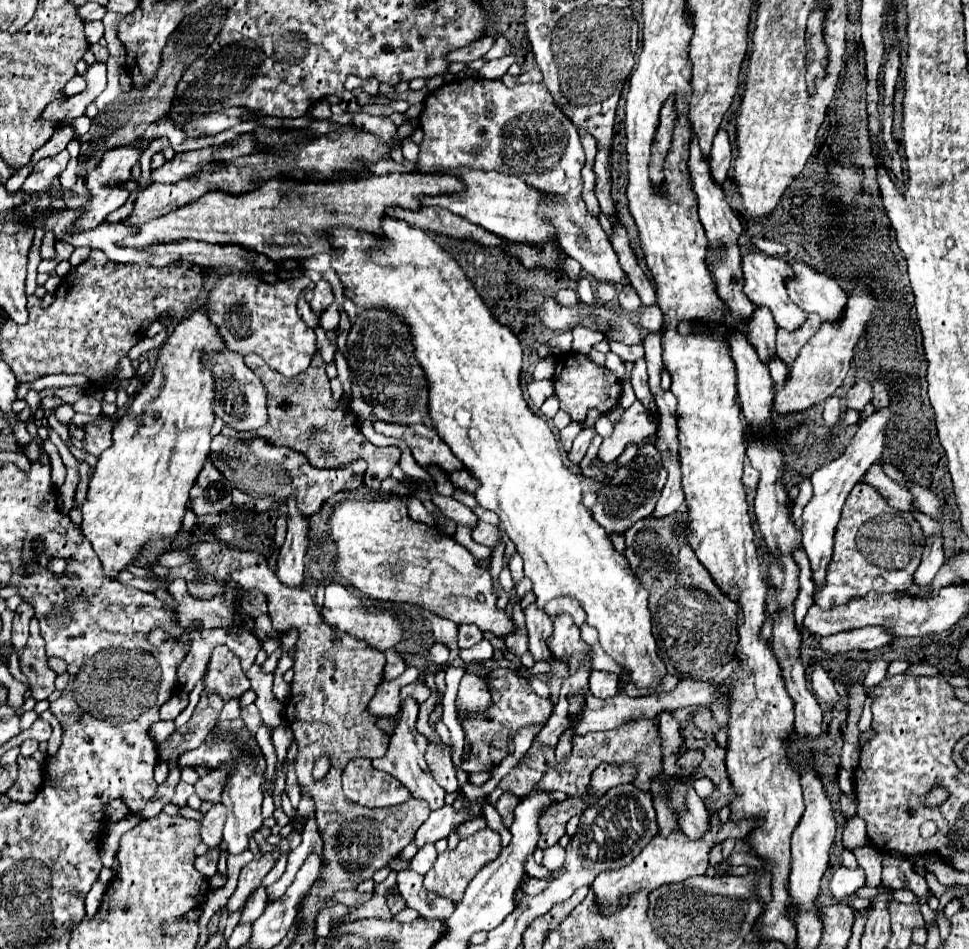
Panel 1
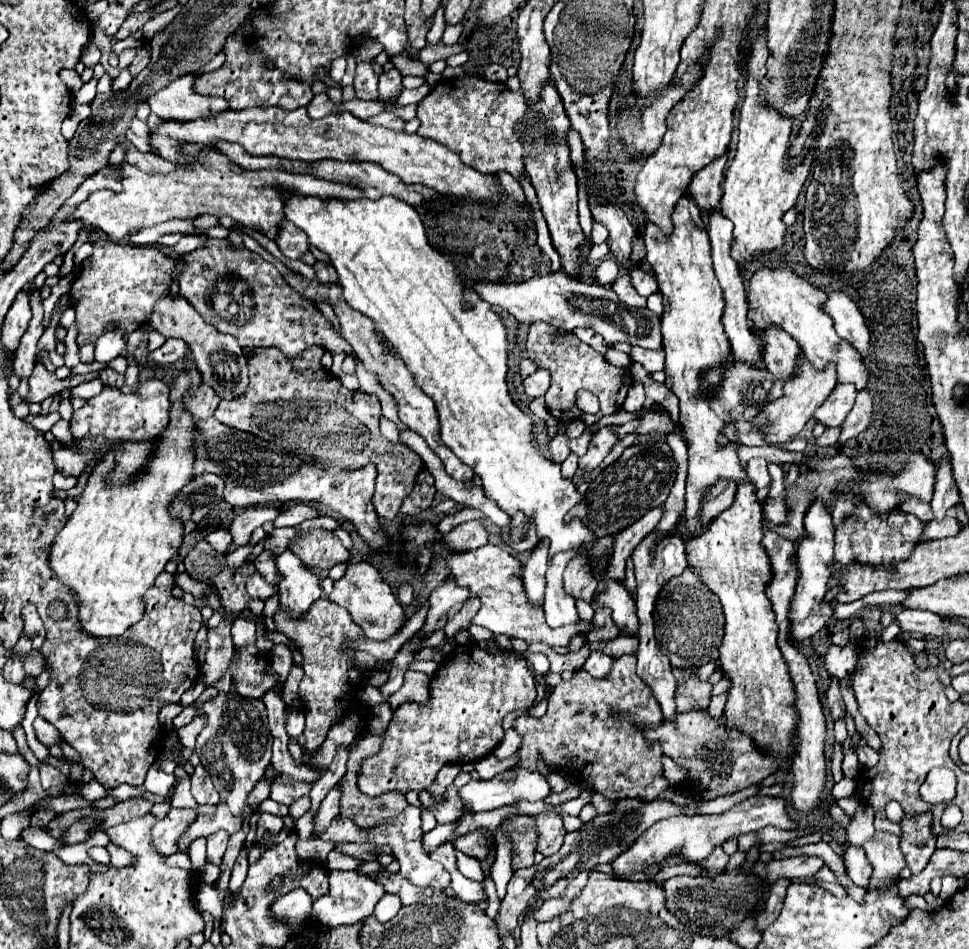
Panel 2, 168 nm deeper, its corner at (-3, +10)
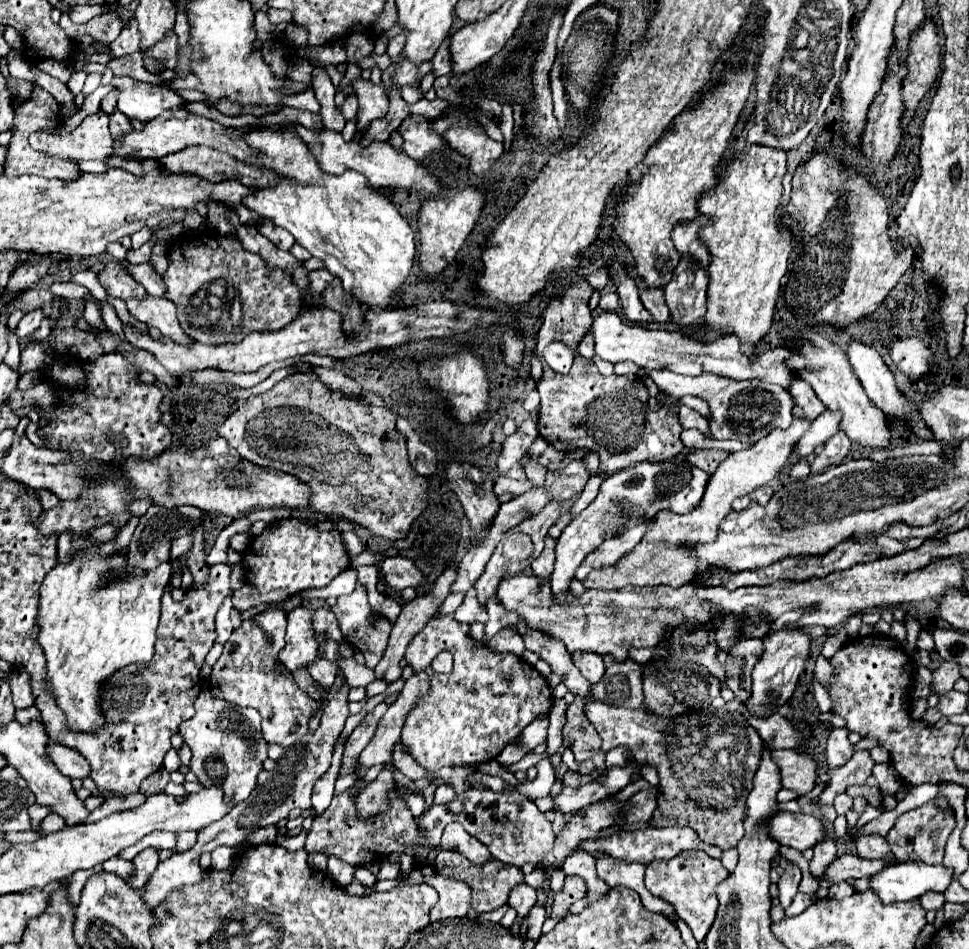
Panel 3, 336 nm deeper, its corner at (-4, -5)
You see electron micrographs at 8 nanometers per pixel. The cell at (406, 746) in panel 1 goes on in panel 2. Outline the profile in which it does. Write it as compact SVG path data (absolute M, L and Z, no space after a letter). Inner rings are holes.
M450 787L446 791L448 801L444 803L434 803L434 797L426 791L420 793L420 803L424 803L428 809L433 813L438 823L454 823L464 815L463 805L458 796L458 789Z

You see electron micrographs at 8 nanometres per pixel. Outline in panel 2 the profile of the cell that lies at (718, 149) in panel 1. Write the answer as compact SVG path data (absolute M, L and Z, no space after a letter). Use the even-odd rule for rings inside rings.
M724 155L718 161L712 161L706 169L698 171L696 177L692 179L690 187L688 187L688 193L686 195L690 195L692 201L698 205L702 217L710 215L720 205L720 197L722 197L720 183L722 183L722 177L724 177L726 159L728 157Z

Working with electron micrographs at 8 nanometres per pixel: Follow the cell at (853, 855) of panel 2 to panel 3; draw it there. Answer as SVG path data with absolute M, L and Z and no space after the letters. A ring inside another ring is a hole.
M905 862L887 866L883 872L869 876L869 886L883 904L903 902L919 898L929 890L945 892L951 884L951 874L953 872L941 864L929 866L923 862Z

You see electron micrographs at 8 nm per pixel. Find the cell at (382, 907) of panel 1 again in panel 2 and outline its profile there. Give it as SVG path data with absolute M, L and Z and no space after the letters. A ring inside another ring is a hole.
M330 871L330 891L328 895L314 901L314 919L322 929L332 929L338 925L352 925L368 915L372 915L374 905L380 901L380 897L386 893L382 885L378 885L374 879L358 873L358 871Z

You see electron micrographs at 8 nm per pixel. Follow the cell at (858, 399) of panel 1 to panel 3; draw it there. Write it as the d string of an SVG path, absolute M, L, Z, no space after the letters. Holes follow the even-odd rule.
M825 410L823 416L817 416L813 420L813 426L805 432L805 436L797 442L795 452L797 456L809 456L819 444L825 444L831 436L839 432L839 412Z

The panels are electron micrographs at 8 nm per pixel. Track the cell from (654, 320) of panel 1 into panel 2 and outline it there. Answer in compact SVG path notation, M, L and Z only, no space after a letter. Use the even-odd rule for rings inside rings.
M620 275L620 277L612 283L612 291L614 291L626 305L630 305L630 307L646 307L646 299L636 293L636 289L632 287L628 275Z

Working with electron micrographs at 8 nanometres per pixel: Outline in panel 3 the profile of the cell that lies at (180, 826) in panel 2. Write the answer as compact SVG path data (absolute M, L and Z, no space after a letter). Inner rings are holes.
M145 848L141 850L135 858L133 858L133 864L135 864L135 878L129 880L129 884L133 888L141 888L143 884L147 884L147 880L151 878L151 874L155 872L155 868L159 866L159 854L157 854L157 848Z

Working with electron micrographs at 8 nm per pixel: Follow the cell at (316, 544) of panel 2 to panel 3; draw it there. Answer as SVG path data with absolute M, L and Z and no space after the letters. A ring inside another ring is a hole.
M289 518L289 520L279 520L269 524L261 536L253 538L253 542L245 548L243 566L245 566L245 576L249 584L243 586L241 590L235 590L231 596L233 606L241 612L265 602L283 602L309 588L325 588L339 572L349 568L349 554L343 548L343 540L339 532L319 532L307 526L305 522Z

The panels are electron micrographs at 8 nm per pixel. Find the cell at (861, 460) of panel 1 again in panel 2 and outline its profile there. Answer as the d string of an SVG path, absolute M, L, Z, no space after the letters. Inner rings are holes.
M814 501L810 505L810 513L806 513L806 539L798 545L798 581L796 591L790 603L788 623L790 623L790 639L794 643L806 641L814 633L818 633L826 621L832 617L832 607L826 605L826 581L830 579L830 563L832 563L832 549L834 549L834 525L830 521L830 513L826 513L826 507L820 505L820 501Z

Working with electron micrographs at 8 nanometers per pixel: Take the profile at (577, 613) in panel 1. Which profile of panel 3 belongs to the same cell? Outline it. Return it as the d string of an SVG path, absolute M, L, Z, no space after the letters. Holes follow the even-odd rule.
M647 522L645 524L639 524L635 528L629 528L625 534L619 534L615 538L609 538L605 540L597 550L593 550L583 562L581 566L577 568L575 572L575 578L579 582L583 582L591 570L601 570L605 566L613 566L617 564L627 552L631 552L631 548L635 548L635 544L639 544L639 540L643 538L647 530Z

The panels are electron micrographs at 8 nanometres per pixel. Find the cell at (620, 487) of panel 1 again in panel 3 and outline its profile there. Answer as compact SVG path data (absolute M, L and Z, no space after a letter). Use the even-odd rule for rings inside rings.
M667 460L667 462L641 462L633 468L625 468L609 476L599 490L599 496L585 508L581 514L561 532L555 548L555 570L549 578L553 596L559 596L569 590L571 580L575 578L575 570L581 560L593 552L603 540L611 536L619 536L629 526L641 524L649 520L659 510L671 510L677 514L691 512L703 496L703 488L707 486L709 474L695 468L687 460Z

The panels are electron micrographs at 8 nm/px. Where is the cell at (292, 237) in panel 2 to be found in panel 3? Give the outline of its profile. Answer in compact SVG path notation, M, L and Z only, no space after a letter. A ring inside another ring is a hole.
M265 220L265 222L259 226L259 232L261 232L265 238L269 238L269 240L271 240L277 248L281 248L281 250L291 250L291 246L295 244L293 236L291 236L287 230L271 224L271 220Z

